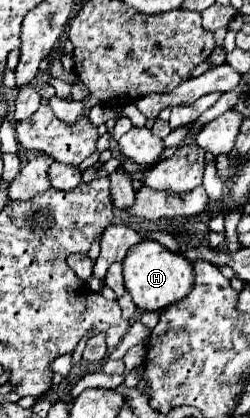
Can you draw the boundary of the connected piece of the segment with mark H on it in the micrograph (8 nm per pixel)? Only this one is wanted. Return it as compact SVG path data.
M143 240L127 252L127 258L123 262L123 276L125 288L131 294L137 308L159 310L185 298L191 292L195 274L193 264L187 258L183 258L183 254L175 254L155 240Z

